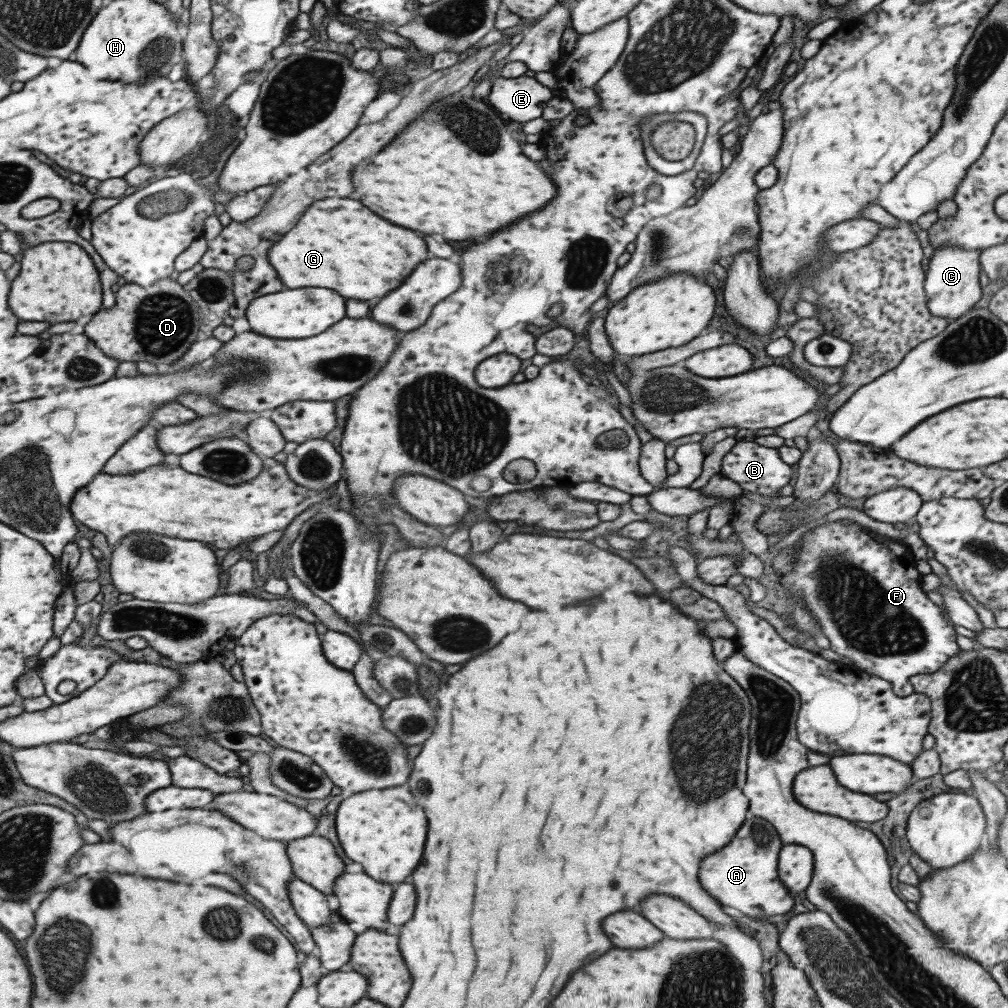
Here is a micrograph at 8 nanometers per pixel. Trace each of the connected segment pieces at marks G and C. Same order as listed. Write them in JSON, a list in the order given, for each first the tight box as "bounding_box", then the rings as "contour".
[{"bounding_box":[266,198,427,300],"contour":[[[323,198],[307,206],[307,210],[299,216],[295,226],[269,248],[266,256],[267,262],[275,268],[285,288],[319,286],[331,288],[345,298],[369,300],[381,298],[383,294],[399,286],[403,278],[415,268],[415,264],[427,259],[427,252],[425,242],[415,232],[385,222],[383,218],[369,212],[361,202],[349,198]]]},{"bounding_box":[924,246,981,322],"contour":[[[958,246],[935,247],[924,274],[924,293],[927,310],[948,322],[959,318],[981,298],[981,288],[977,283],[980,270],[978,256],[980,250],[969,250]]]}]

